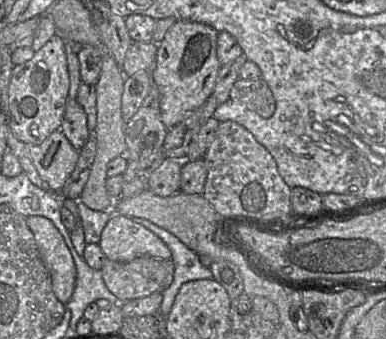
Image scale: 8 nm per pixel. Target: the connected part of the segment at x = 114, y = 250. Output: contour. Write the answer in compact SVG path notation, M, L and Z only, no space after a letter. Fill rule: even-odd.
M114 214L104 227L99 246L108 260L129 262L141 256L171 259L166 243L130 217Z

